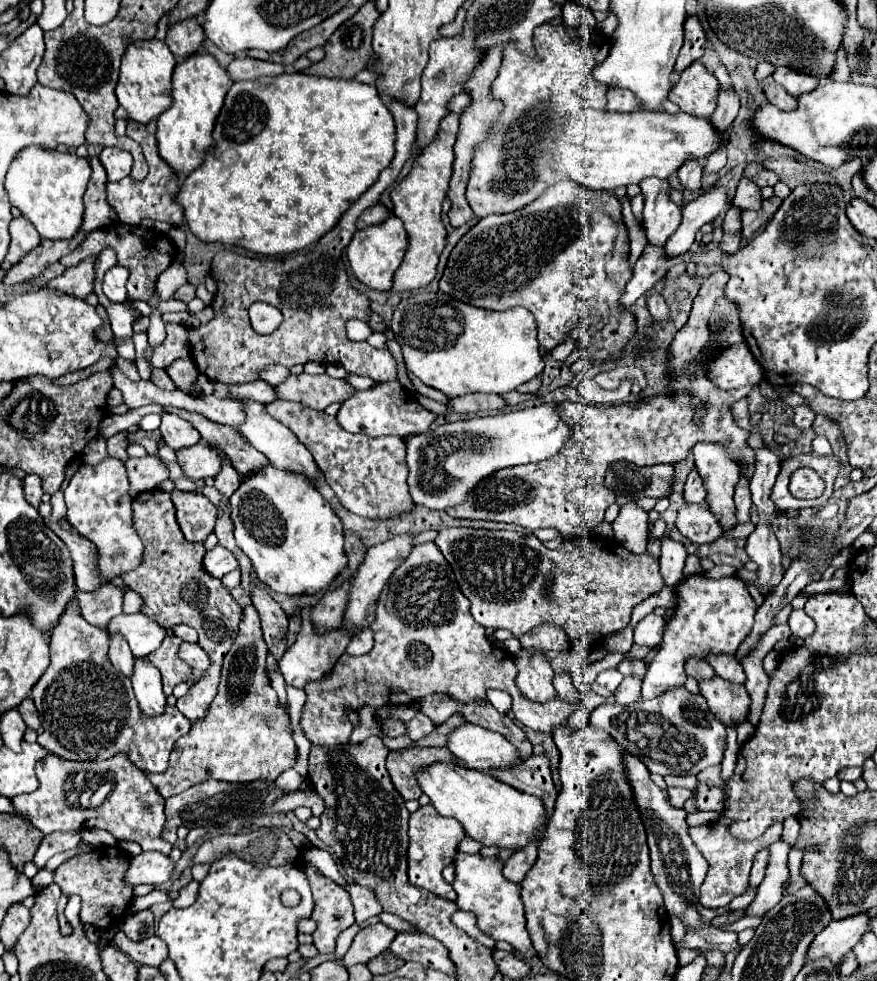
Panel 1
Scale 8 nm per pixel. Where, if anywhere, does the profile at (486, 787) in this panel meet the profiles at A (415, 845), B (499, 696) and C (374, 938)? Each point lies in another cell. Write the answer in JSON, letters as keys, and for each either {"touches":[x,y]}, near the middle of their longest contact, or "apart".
{"A":{"touches":[449,816]},"B":"apart","C":"apart"}

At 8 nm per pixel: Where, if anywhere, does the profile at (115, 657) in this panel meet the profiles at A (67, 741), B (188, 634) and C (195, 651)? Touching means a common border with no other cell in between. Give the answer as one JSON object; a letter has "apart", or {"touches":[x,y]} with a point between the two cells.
{"A":{"touches":[111,661]},"B":"apart","C":"apart"}

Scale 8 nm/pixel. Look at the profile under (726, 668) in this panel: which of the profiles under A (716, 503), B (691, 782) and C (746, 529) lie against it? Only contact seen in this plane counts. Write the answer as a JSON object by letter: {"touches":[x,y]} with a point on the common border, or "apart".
{"A":"apart","B":"apart","C":"apart"}

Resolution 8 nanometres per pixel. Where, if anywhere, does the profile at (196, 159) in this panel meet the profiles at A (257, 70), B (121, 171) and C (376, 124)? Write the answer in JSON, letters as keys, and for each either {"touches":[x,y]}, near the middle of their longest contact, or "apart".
{"A":{"touches":[228,75]},"B":"apart","C":{"touches":[212,133]}}

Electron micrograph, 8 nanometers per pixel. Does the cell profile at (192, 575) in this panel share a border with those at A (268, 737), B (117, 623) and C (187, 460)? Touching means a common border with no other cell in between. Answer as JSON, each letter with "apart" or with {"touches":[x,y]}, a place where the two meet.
{"A":{"touches":[221,667]},"B":{"touches":[153,619]},"C":"apart"}

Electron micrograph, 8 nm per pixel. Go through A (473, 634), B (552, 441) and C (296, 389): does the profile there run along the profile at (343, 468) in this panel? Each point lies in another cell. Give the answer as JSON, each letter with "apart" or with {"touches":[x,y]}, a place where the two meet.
{"A":"apart","B":{"touches":[407,474]},"C":{"touches":[300,403]}}

